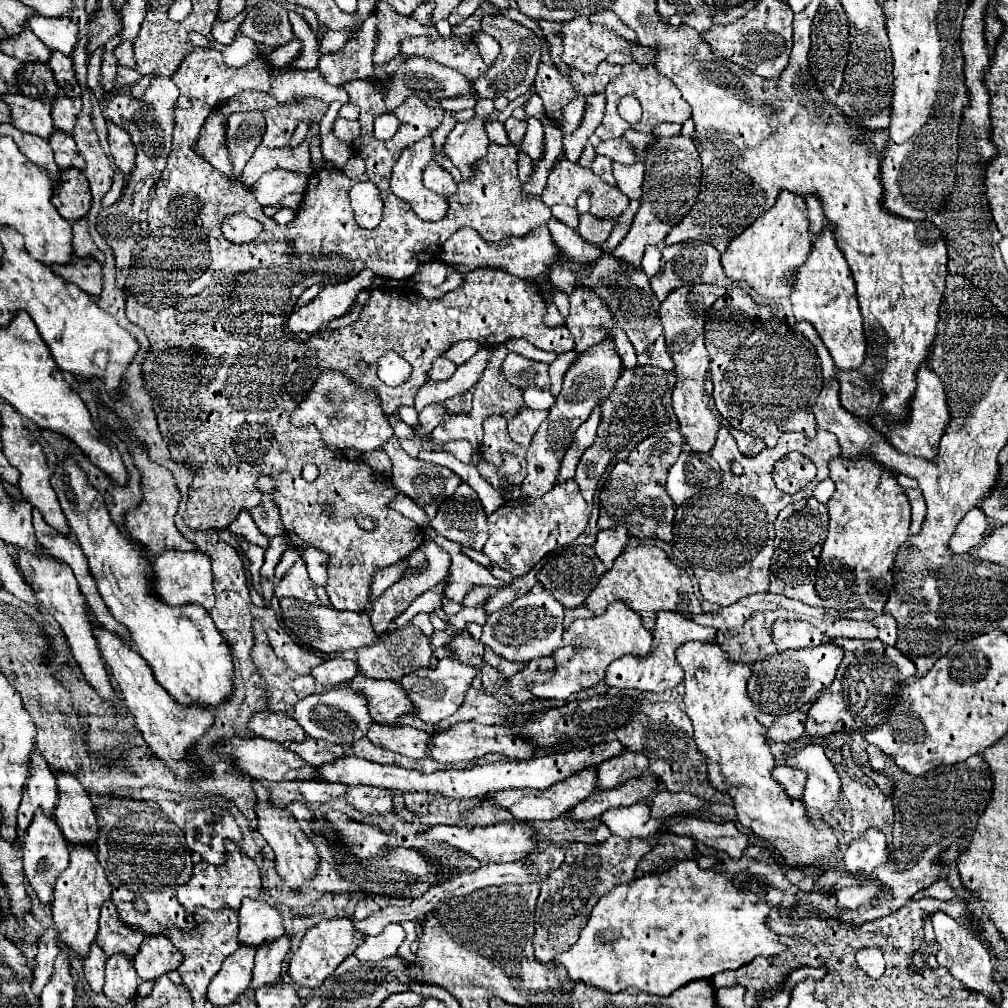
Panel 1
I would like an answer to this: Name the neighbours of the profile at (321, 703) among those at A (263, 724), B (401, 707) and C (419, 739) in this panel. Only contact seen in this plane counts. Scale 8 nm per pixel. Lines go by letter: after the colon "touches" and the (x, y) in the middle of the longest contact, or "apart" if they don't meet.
A: touches (299, 725)
B: touches (365, 696)
C: touches (368, 729)

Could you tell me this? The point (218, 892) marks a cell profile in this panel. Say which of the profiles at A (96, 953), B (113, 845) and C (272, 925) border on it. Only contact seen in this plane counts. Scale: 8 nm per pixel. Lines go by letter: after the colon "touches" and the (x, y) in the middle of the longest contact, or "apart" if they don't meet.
A: apart
B: touches (176, 893)
C: touches (247, 897)

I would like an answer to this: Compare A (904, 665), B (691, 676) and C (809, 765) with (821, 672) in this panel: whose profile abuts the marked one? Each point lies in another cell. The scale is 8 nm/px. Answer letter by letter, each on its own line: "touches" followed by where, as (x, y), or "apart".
A: touches (836, 673)
B: touches (746, 689)
C: apart

